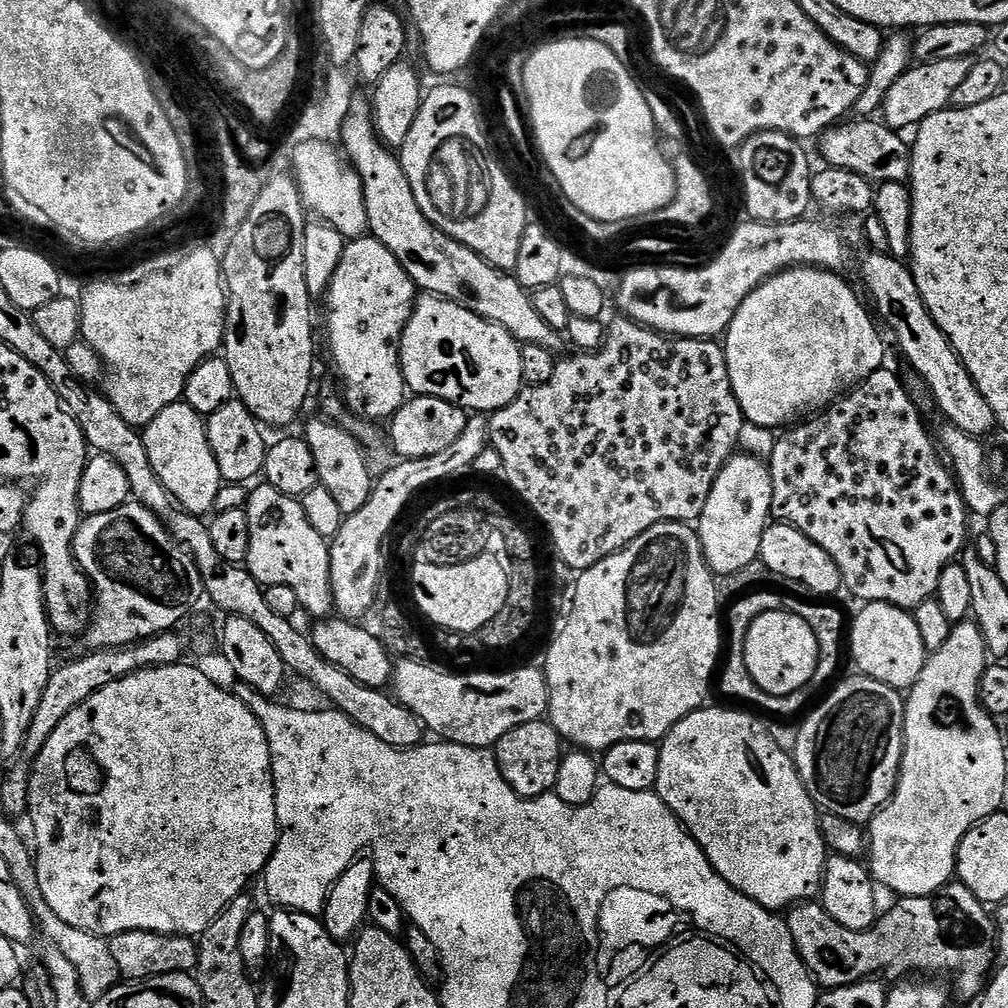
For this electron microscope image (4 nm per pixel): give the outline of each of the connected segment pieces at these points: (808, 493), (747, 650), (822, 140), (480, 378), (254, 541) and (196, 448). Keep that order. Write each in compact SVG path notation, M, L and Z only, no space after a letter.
M887 370L870 374L868 380L841 396L836 403L828 405L825 411L789 427L783 435L777 439L772 459L767 461L768 471L772 473L771 519L794 526L802 534L806 534L806 538L810 538L810 542L822 546L822 550L826 550L826 554L830 554L830 558L834 558L834 562L838 566L841 585L845 589L849 588L860 599L860 602L892 604L896 608L914 610L922 602L933 599L938 590L938 578L942 578L942 570L946 570L946 566L953 563L969 543L968 518L970 519L970 511L964 504L960 486L950 471L949 465L944 460L940 461L942 456L930 435L930 428L924 425L924 420L920 417L920 412L916 409L911 394L904 389L903 382L894 373L887 372Z
M773 610L754 618L744 643L744 661L750 678L771 696L789 696L812 684L820 647L814 630L798 614Z
M856 118L853 124L841 122L819 137L820 156L829 168L850 170L866 178L873 186L898 182L908 184L912 174L912 149L895 128L876 118Z
M424 294L417 299L410 322L400 339L400 365L409 393L442 398L472 414L491 414L514 402L516 395L525 387L520 350L521 345L502 326L483 320L452 300Z
M267 482L257 483L249 491L246 511L248 513L248 521L250 522L250 550L248 551L248 558L246 567L248 573L255 578L261 586L290 586L290 590L294 590L294 594L298 594L298 602L301 609L306 613L309 612L312 616L320 616L316 618L328 618L333 615L334 605L332 603L332 582L330 580L330 544L329 541L322 538L322 534L318 534L318 530L314 530L314 526L310 526L310 521L306 519L306 510L302 510L299 499L294 496L287 496L278 490L274 490L274 486L270 486Z
M177 402L166 406L154 422L150 422L142 429L146 454L150 454L150 466L154 466L154 474L166 486L166 490L172 495L173 500L186 512L192 512L195 516L203 517L204 512L211 513L216 507L216 499L222 487L218 462L214 458L214 450L208 441L208 426L205 417L190 407L189 404Z

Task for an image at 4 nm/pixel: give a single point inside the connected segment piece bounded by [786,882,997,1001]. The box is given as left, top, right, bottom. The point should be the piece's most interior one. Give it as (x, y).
(951, 931)

